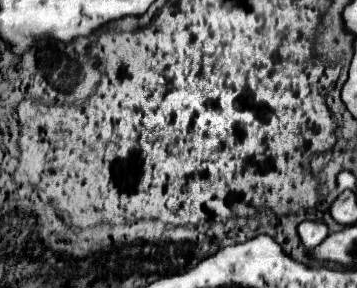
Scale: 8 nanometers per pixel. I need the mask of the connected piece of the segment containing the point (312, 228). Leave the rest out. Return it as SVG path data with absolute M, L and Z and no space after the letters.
M306 220L306 222L298 224L298 236L300 236L304 248L314 248L328 236L328 228L322 222Z

